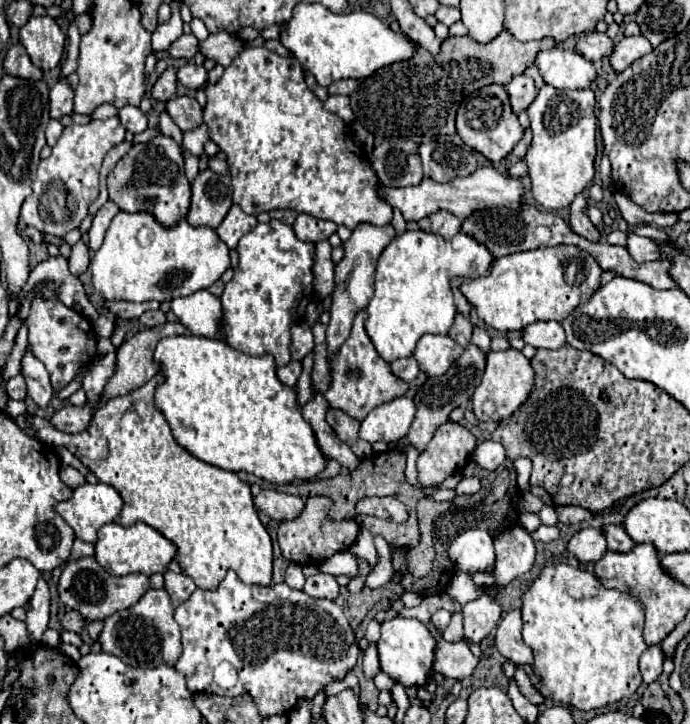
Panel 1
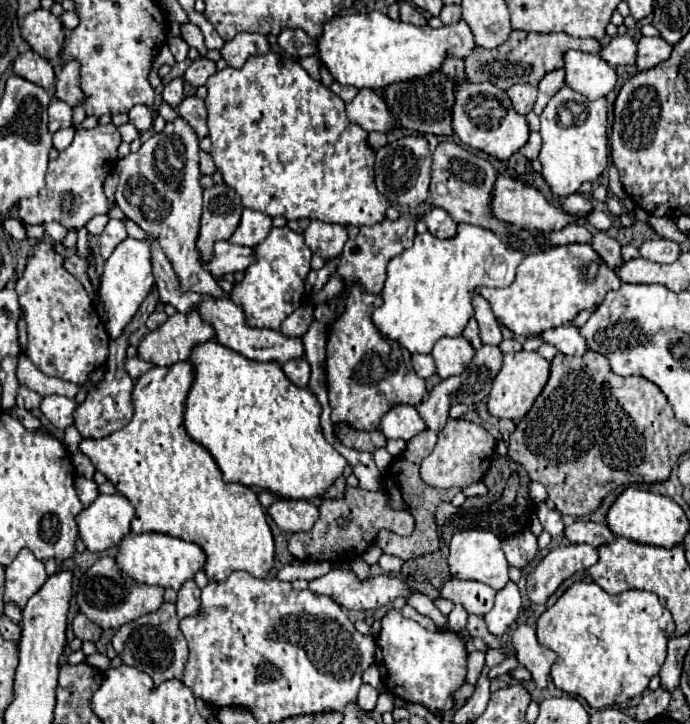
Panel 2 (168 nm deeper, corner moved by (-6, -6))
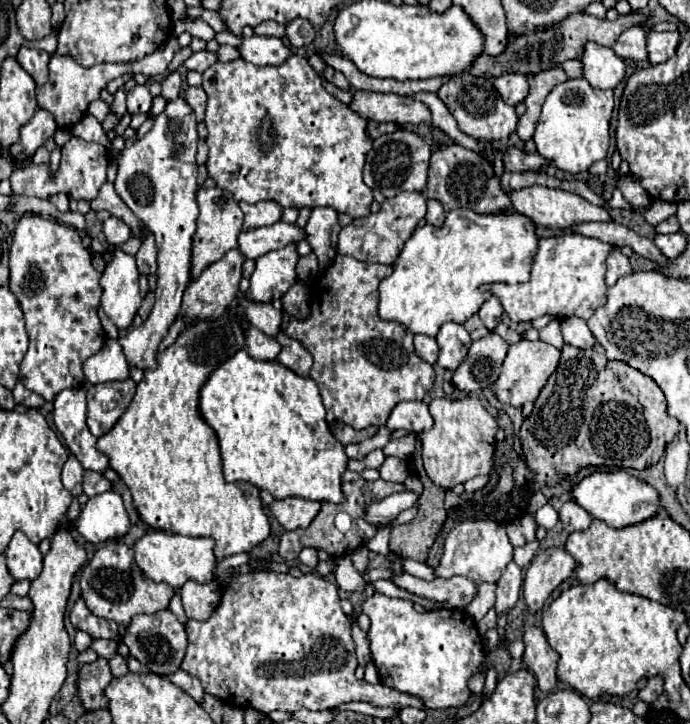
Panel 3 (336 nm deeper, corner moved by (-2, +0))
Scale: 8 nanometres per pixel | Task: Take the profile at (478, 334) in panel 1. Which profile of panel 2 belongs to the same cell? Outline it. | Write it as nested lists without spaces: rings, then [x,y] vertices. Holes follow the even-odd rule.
[[[473,294],[473,310],[475,310],[475,320],[479,324],[479,332],[481,332],[481,340],[485,344],[499,344],[501,342],[501,330],[499,330],[499,324],[497,324],[497,318],[493,316],[487,300],[481,298],[481,294]]]

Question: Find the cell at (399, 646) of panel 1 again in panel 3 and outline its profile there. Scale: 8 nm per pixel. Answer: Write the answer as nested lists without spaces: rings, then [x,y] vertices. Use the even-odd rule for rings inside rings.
[[[379,592],[369,596],[361,608],[371,620],[367,636],[383,684],[423,698],[427,708],[453,708],[469,702],[471,692],[467,680],[481,672],[485,664],[485,644],[475,620],[471,620],[467,612],[447,608],[447,618],[441,618],[439,610],[417,612],[411,600],[389,598]]]

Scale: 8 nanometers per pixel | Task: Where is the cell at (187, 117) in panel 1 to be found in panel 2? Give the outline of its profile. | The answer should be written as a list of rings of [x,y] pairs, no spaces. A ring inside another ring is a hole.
[[[189,96],[185,98],[179,108],[177,108],[177,114],[189,122],[189,126],[195,130],[197,138],[203,140],[207,136],[207,108],[205,108],[205,102],[197,96]]]

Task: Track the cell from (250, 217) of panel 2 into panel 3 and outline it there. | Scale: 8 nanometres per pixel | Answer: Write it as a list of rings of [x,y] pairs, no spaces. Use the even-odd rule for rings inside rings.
[[[261,200],[261,202],[257,202],[257,204],[241,202],[239,206],[241,206],[241,210],[245,212],[243,230],[261,228],[261,226],[271,226],[271,224],[279,222],[279,220],[281,220],[281,214],[283,214],[281,204],[275,202],[275,200]]]

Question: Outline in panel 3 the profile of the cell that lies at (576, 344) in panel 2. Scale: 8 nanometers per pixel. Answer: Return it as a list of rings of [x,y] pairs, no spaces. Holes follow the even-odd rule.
[[[579,318],[561,320],[561,332],[563,332],[565,344],[575,346],[575,348],[593,348],[593,344],[597,342],[595,336],[591,334],[587,322],[579,320]]]

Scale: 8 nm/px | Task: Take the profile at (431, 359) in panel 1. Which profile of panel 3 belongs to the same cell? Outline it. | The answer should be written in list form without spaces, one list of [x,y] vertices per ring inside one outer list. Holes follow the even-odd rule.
[[[445,322],[437,334],[437,342],[441,348],[437,364],[445,370],[455,370],[467,356],[467,350],[471,346],[471,336],[463,328],[463,324]]]

